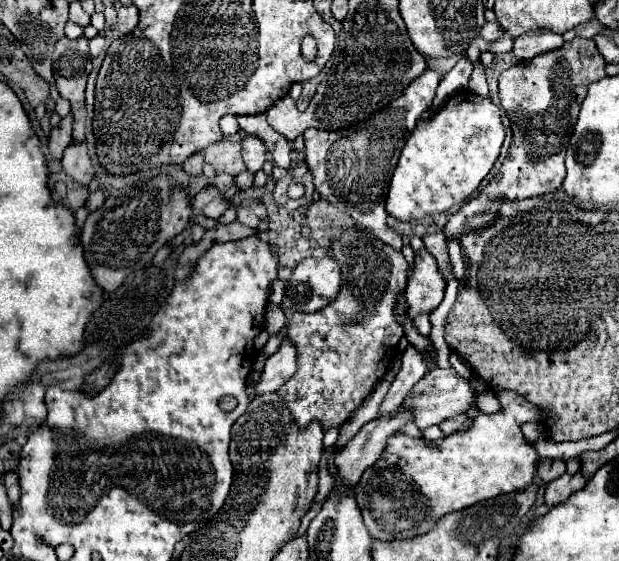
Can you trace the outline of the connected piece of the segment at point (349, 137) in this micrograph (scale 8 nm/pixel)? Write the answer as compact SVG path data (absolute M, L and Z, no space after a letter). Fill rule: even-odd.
M425 70L419 80L413 80L407 90L389 104L383 112L377 112L373 118L365 120L359 126L327 132L309 128L305 130L305 164L313 172L313 182L323 200L351 216L359 226L369 228L379 240L391 244L393 248L403 248L401 234L393 230L387 220L389 214L385 210L385 198L389 180L393 176L399 152L413 132L419 116L429 110L435 90L439 86L439 74L433 70Z

